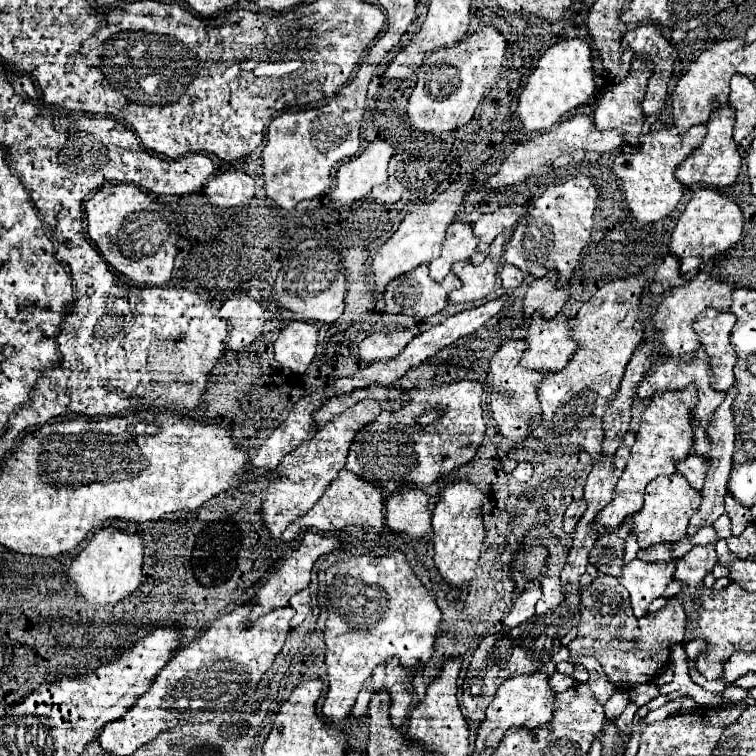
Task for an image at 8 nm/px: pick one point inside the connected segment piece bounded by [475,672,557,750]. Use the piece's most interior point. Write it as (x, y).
(527, 701)

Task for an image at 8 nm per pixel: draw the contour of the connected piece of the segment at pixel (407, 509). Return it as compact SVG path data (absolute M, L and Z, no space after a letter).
M419 488L393 494L387 500L387 526L393 532L403 532L415 540L425 540L431 534L431 514L427 510L427 494Z

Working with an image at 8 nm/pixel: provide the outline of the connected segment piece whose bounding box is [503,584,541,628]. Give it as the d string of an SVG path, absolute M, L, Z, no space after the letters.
M529 584L527 590L523 590L523 594L517 598L513 610L511 610L509 616L503 620L503 624L505 624L507 628L515 628L515 626L519 626L521 622L533 618L533 616L535 616L535 602L539 600L539 596L541 596L541 586Z

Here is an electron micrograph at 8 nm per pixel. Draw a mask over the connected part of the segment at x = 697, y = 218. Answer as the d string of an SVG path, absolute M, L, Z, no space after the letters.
M699 188L693 192L693 198L689 200L689 204L685 206L685 212L677 220L677 226L669 240L669 252L679 260L681 274L687 274L693 268L699 269L715 257L715 254L739 242L741 230L743 230L743 214L739 206L731 198L721 196L717 190Z

